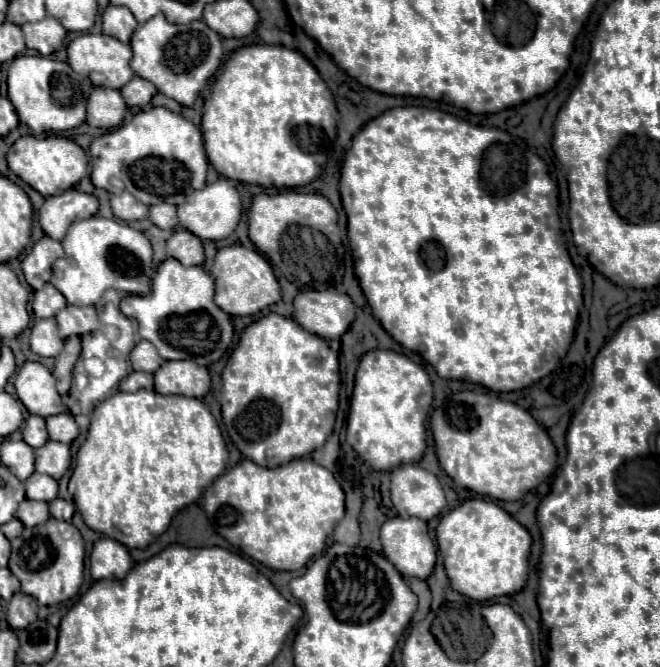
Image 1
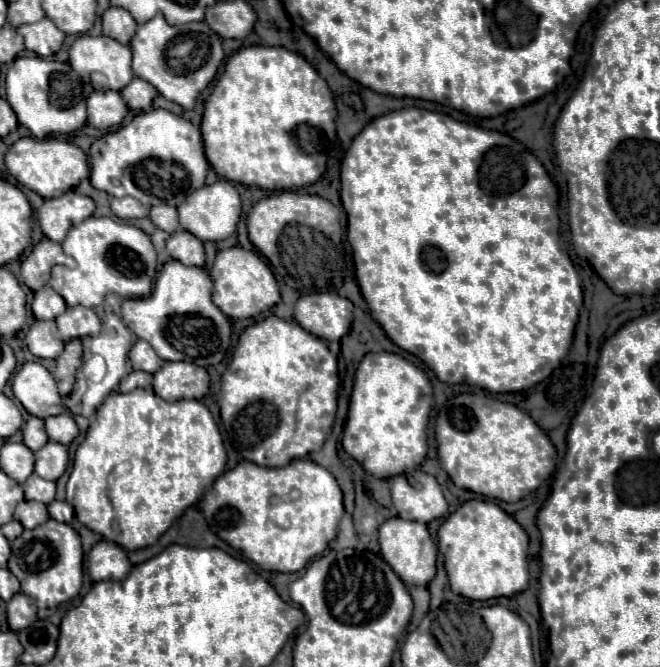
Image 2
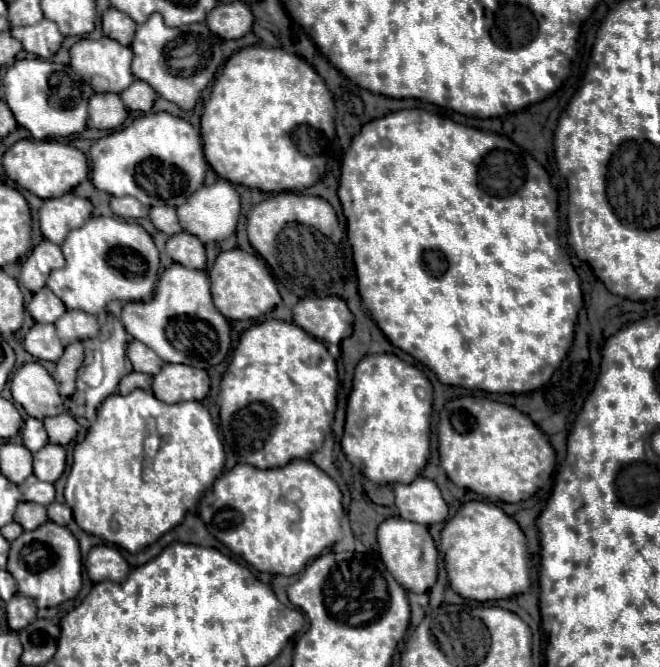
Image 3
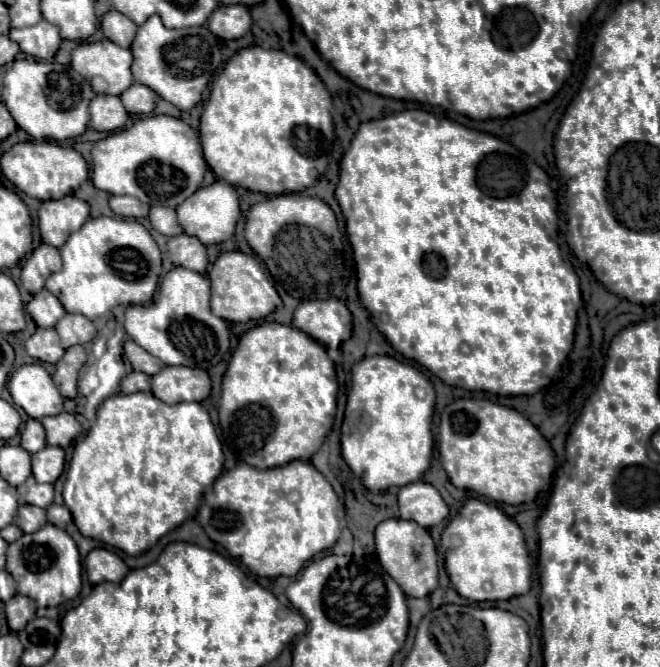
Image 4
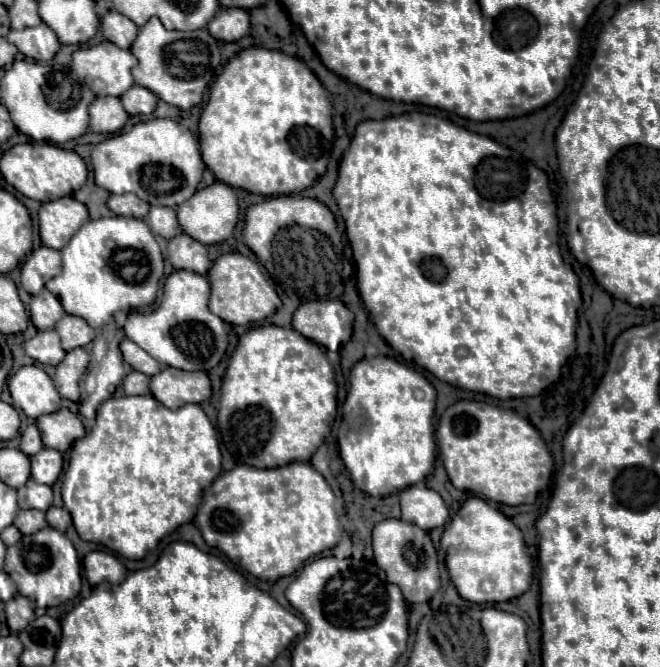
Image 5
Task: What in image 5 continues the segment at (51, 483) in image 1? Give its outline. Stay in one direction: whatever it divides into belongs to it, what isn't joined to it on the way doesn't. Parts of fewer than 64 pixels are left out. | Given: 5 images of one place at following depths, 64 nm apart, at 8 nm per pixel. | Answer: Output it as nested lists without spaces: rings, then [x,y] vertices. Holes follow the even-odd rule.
[[[32,478],[17,490],[18,505],[22,509],[36,509],[46,512],[52,506],[52,488],[36,484]]]

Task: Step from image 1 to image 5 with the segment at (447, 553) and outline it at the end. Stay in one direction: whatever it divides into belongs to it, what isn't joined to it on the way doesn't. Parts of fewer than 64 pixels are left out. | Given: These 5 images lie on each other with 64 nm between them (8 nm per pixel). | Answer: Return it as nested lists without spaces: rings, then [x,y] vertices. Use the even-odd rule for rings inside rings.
[[[468,498],[452,518],[440,542],[446,552],[446,568],[458,594],[474,604],[518,598],[530,588],[532,562],[526,554],[520,528],[482,498]]]

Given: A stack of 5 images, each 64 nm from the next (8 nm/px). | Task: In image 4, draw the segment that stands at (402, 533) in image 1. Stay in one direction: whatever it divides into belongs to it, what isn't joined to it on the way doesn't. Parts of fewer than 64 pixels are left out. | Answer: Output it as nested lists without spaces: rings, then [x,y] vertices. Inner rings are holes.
[[[388,518],[376,526],[374,532],[376,554],[382,568],[400,584],[406,596],[426,598],[438,588],[438,566],[436,566],[436,546],[426,528],[412,524],[402,518]]]

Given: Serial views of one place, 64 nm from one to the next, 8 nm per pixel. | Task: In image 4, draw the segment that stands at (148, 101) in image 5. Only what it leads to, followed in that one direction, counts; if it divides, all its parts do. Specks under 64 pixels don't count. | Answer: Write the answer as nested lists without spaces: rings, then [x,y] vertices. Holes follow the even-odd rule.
[[[132,84],[124,94],[120,94],[122,102],[124,102],[124,108],[130,112],[130,114],[150,114],[156,106],[156,92],[152,92],[148,86],[144,84]]]

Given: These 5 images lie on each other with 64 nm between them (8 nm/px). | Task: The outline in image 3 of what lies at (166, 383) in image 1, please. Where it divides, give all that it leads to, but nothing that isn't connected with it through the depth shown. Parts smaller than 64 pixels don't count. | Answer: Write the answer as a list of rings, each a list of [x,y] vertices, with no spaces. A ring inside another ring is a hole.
[[[164,364],[154,376],[152,392],[166,404],[184,400],[204,400],[210,392],[210,378],[206,370],[184,364]]]

